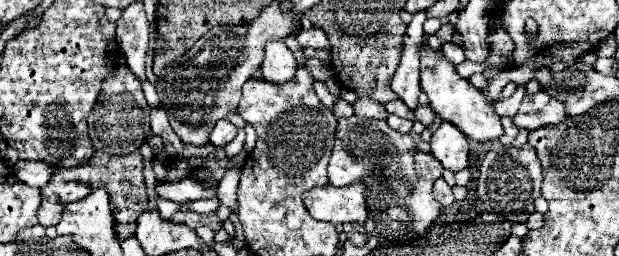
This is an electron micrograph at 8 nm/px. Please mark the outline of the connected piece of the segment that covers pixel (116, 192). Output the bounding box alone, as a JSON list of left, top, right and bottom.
[39,150,147,240]

